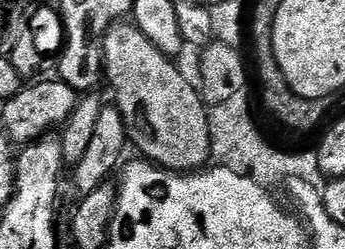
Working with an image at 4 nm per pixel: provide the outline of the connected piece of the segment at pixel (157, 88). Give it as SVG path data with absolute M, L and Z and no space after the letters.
M128 22L110 27L105 35L103 73L107 83L117 90L115 105L125 118L128 138L137 142L148 162L167 171L192 173L202 170L213 155L209 112L202 92L198 88L196 91L173 63Z

